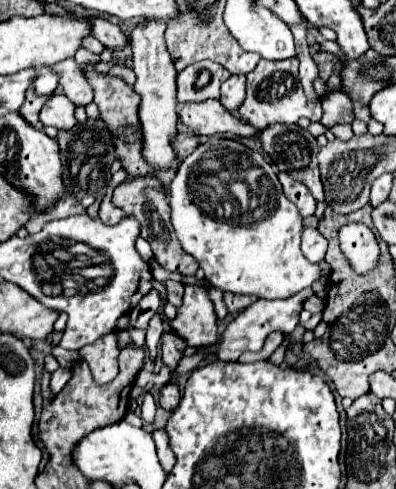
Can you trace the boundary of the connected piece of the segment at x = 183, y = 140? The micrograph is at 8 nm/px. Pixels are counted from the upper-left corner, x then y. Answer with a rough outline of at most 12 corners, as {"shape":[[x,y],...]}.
{"shape":[[193,134],[175,138],[175,152],[183,160],[199,140]]}

